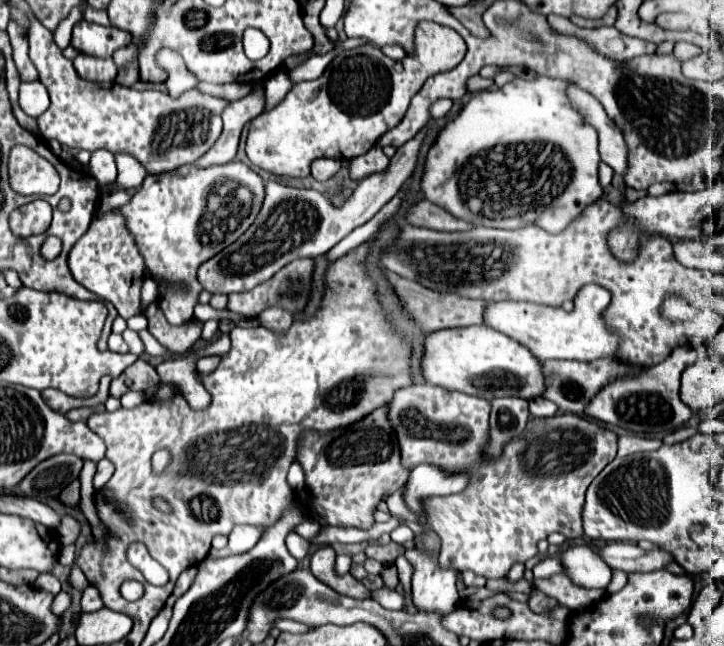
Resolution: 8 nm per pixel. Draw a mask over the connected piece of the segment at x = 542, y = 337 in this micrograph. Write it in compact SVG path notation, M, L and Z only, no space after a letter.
M585 285L577 291L573 299L573 311L563 311L561 307L545 307L539 303L527 303L527 301L493 301L487 303L483 313L483 325L501 331L503 335L515 339L517 343L523 343L537 359L571 359L571 361L593 361L599 357L615 357L615 347L619 347L619 339L611 335L603 323L603 311L607 309L611 301L611 293L603 289L601 285Z

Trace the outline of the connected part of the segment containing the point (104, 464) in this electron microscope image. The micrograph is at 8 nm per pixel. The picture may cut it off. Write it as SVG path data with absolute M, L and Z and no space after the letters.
M101 459L97 463L97 473L93 477L93 487L95 489L101 489L101 485L105 485L113 475L113 463L109 459Z

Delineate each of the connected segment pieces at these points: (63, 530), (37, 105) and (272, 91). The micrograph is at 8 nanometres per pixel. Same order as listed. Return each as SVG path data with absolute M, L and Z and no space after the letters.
M67 515L67 517L63 517L61 527L57 529L57 533L59 533L61 545L71 545L71 543L75 543L75 539L79 535L79 523L73 517Z
M39 81L21 83L21 87L19 87L19 103L21 103L21 109L27 115L39 117L49 107L49 95L47 95L45 87Z
M275 71L273 75L267 77L265 87L267 87L267 107L265 107L265 111L271 111L285 97L285 93L293 85L291 85L291 81L289 81L289 77L287 77L285 71Z

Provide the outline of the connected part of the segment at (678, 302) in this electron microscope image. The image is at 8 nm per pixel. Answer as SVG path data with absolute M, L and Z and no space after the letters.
M667 295L663 301L663 317L671 321L691 321L697 315L697 309L693 307L693 313L687 313L689 307L683 307L681 295Z

